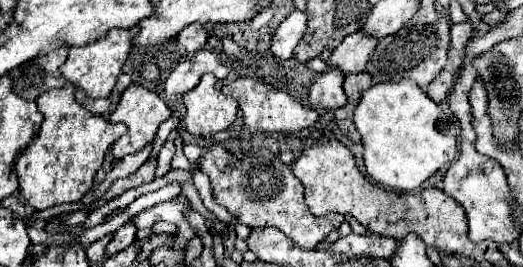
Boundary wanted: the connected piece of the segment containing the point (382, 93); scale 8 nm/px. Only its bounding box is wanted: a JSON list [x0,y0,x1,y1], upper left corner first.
[355,79,457,193]

